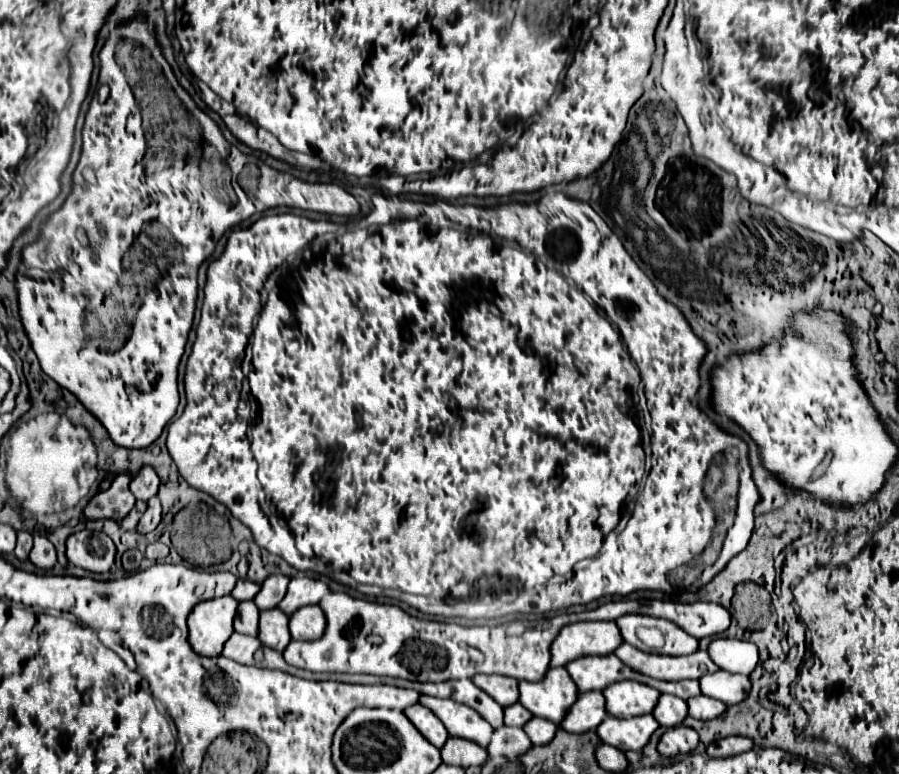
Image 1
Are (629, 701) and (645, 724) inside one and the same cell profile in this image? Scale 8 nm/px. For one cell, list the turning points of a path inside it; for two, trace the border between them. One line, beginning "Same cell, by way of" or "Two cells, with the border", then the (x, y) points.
Two cells, with the border (607, 715), (612, 715), (612, 717), (619, 718), (630, 718), (639, 717), (640, 715), (645, 714), (652, 714)

